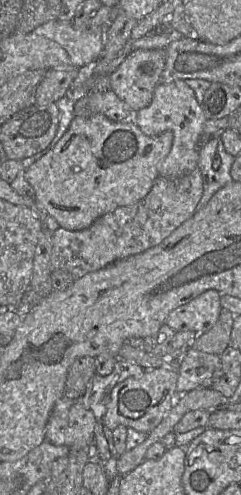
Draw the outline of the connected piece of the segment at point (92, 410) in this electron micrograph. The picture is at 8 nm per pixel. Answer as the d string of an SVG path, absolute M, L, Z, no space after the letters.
M119 359L114 367L114 370L106 376L95 374L87 385L85 393L76 398L68 398L65 394L56 402L47 426L45 440L54 445L64 445L70 449L80 449L85 447L93 447L95 443L95 429L106 413L106 405L109 401L109 396L119 383L123 382L134 375L142 375L144 368L140 365Z

